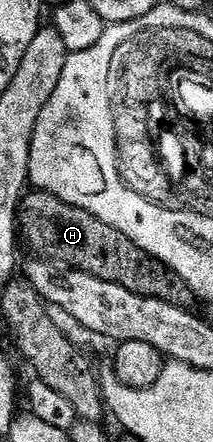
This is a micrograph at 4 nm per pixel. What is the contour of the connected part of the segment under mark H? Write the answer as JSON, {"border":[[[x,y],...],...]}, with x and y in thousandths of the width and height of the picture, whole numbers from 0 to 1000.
{"border":[[[164,428],[127,437],[85,471],[85,509],[99,536],[169,572],[216,572],[221,586],[310,606],[390,611],[469,633],[563,643],[601,661],[681,674],[770,679],[812,692],[887,695],[915,681],[883,643],[751,588],[718,584],[676,561],[620,552],[582,525],[488,507],[404,475],[357,471],[324,452]]]}

